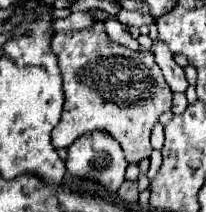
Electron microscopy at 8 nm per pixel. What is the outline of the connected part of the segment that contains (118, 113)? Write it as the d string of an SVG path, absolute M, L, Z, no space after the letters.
M90 16L94 24L84 30L62 30L54 32L50 48L58 58L60 72L62 72L62 90L64 90L64 110L62 120L52 130L52 146L54 148L68 148L78 136L100 130L110 134L124 150L124 156L128 164L138 164L142 158L150 158L152 146L150 146L150 134L154 124L158 122L160 114L168 112L172 108L172 90L164 82L164 74L160 66L154 60L154 54L150 50L146 52L134 52L126 46L120 46L112 42L104 30L104 20Z

